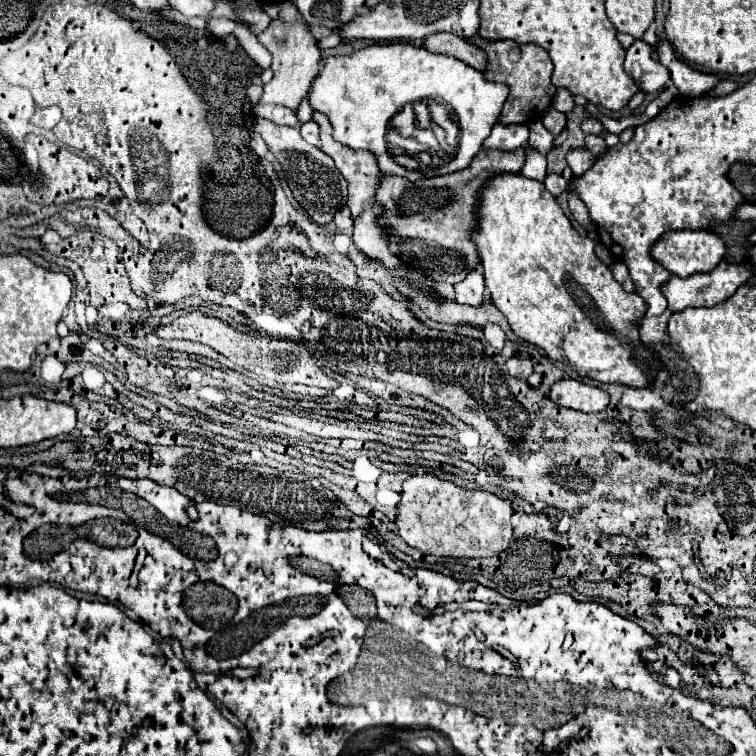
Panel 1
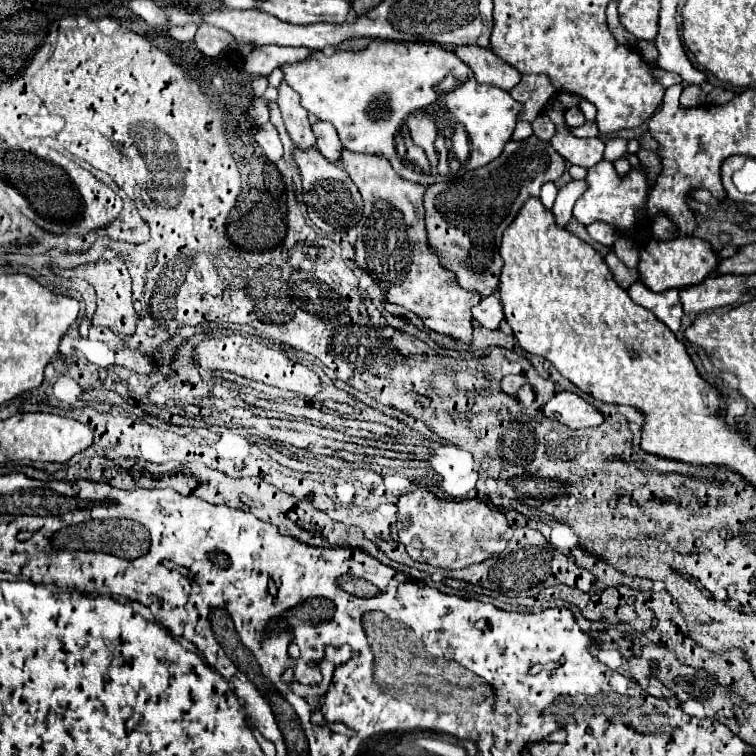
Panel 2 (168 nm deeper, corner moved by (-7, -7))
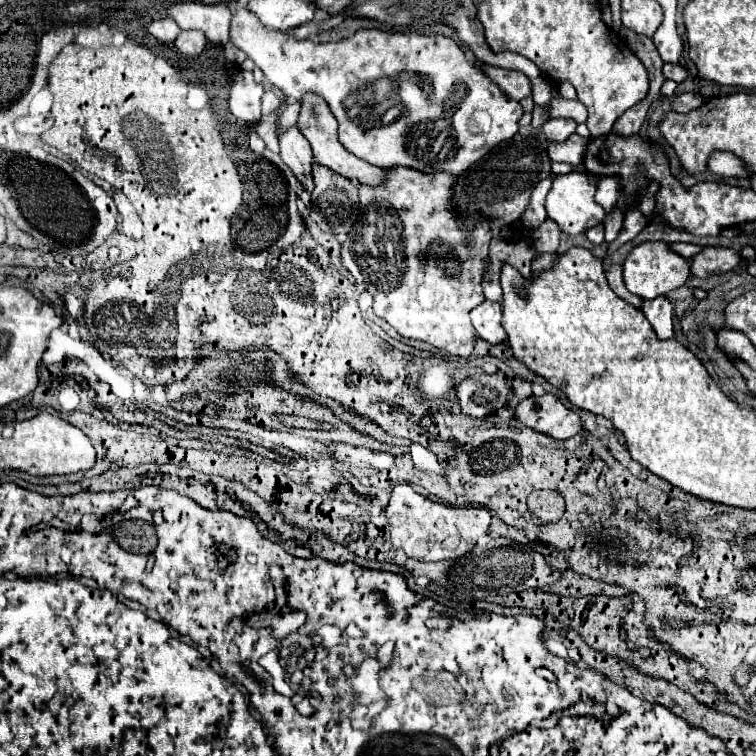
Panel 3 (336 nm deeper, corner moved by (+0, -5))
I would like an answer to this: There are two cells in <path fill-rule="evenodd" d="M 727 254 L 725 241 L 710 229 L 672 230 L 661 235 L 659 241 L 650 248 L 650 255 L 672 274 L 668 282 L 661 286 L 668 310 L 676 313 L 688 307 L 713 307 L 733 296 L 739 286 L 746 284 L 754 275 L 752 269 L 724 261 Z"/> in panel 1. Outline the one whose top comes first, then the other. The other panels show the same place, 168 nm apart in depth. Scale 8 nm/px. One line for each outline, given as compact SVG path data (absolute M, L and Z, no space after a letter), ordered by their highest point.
M672 230L661 235L659 241L650 248L650 255L669 273L680 278L692 274L711 272L724 261L728 254L727 244L713 230Z
M722 261L711 272L692 274L687 278L672 275L671 278L668 278L668 282L662 284L661 292L667 299L668 310L673 313L682 312L688 307L713 307L733 296L737 288L746 284L752 275L754 273L749 267Z

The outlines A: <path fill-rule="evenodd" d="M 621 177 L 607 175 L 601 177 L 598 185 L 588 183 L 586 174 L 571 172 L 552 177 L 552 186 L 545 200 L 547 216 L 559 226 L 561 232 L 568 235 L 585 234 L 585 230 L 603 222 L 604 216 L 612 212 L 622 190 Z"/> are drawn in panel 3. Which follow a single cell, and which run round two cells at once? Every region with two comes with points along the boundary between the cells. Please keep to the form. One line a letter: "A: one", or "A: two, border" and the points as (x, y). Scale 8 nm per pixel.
A: two, border (597, 186), (594, 200), (607, 212)

